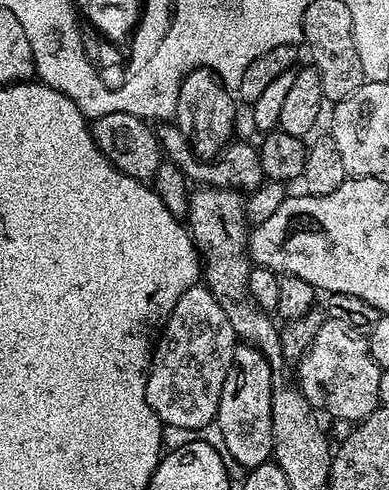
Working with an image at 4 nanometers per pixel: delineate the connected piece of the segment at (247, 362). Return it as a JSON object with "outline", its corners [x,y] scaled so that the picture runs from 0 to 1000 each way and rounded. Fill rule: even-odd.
{"outline":[[[604,704],[596,743],[586,751],[586,767],[576,776],[576,800],[566,800],[566,833],[555,865],[566,873],[566,890],[576,890],[578,910],[586,912],[589,941],[617,945],[632,963],[697,941],[704,933],[704,892],[699,890],[704,767],[707,757],[694,753],[692,735],[656,706]]]}

